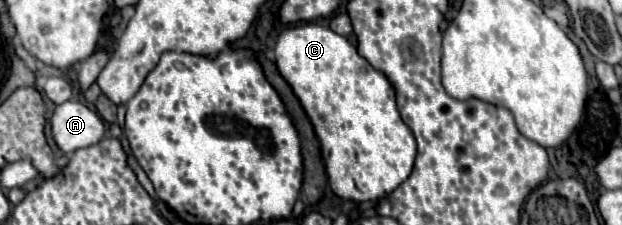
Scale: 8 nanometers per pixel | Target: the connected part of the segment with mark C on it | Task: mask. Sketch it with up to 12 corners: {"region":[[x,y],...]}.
{"region":[[328,26],[274,54],[336,196],[380,200],[416,140],[396,90]]}

